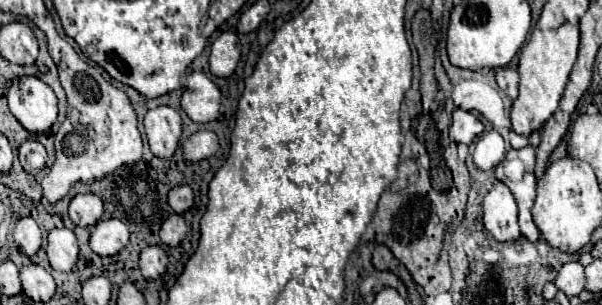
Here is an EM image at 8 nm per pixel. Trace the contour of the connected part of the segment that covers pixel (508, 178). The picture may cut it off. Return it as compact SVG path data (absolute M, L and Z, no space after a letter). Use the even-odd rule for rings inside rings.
M524 147L518 151L508 151L504 161L496 165L496 177L510 187L510 191L516 197L520 215L520 233L530 239L538 241L542 233L534 225L532 219L532 207L536 199L536 175L534 175L534 161L536 161L536 149L534 147Z

